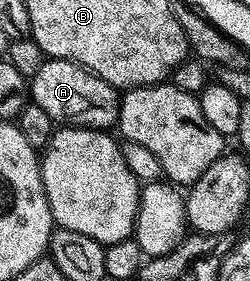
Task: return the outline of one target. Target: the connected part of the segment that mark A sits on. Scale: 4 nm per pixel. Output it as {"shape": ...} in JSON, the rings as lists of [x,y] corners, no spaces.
{"shape":[[[47,59],[43,63],[43,67],[39,67],[39,75],[35,75],[31,79],[32,104],[43,107],[43,111],[47,111],[47,115],[51,115],[51,119],[55,123],[60,123],[65,127],[100,129],[102,131],[112,130],[119,119],[121,99],[122,94],[114,85],[109,85],[103,79],[99,79],[99,75],[87,71],[82,65],[77,65],[73,61]]]}

